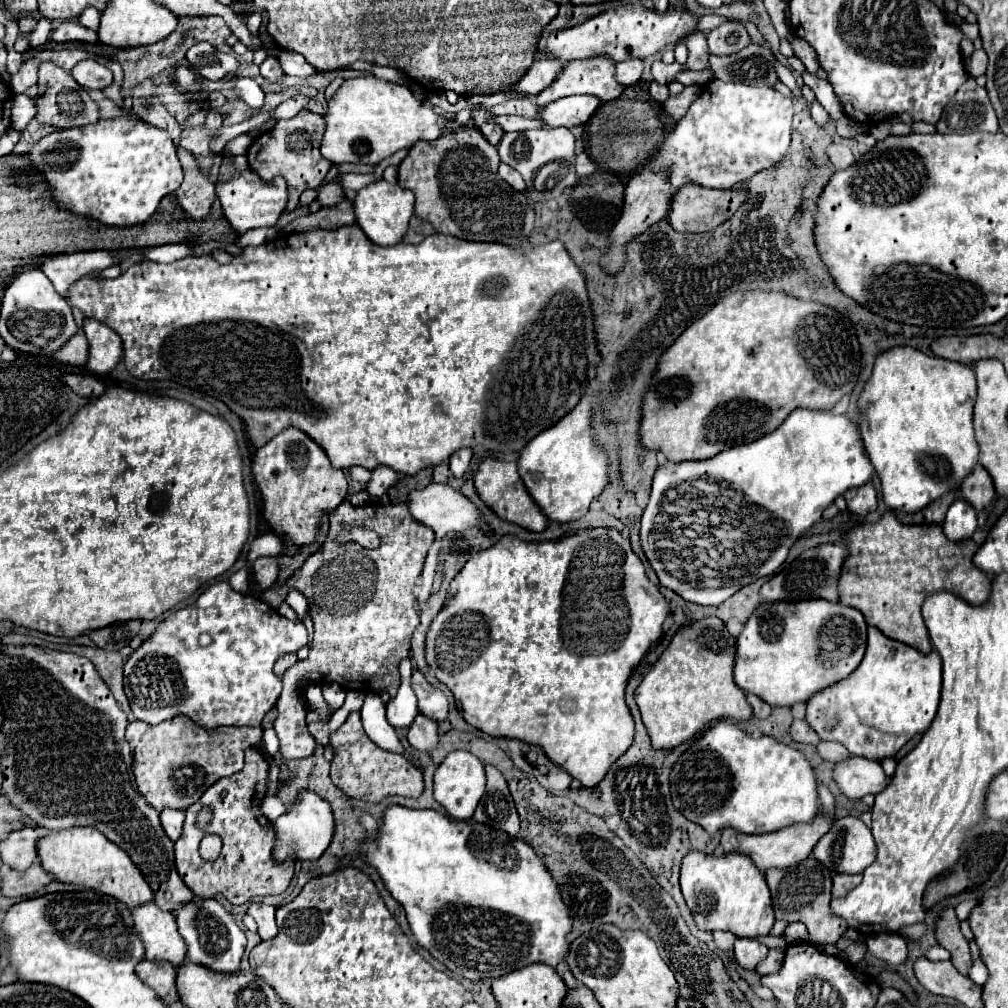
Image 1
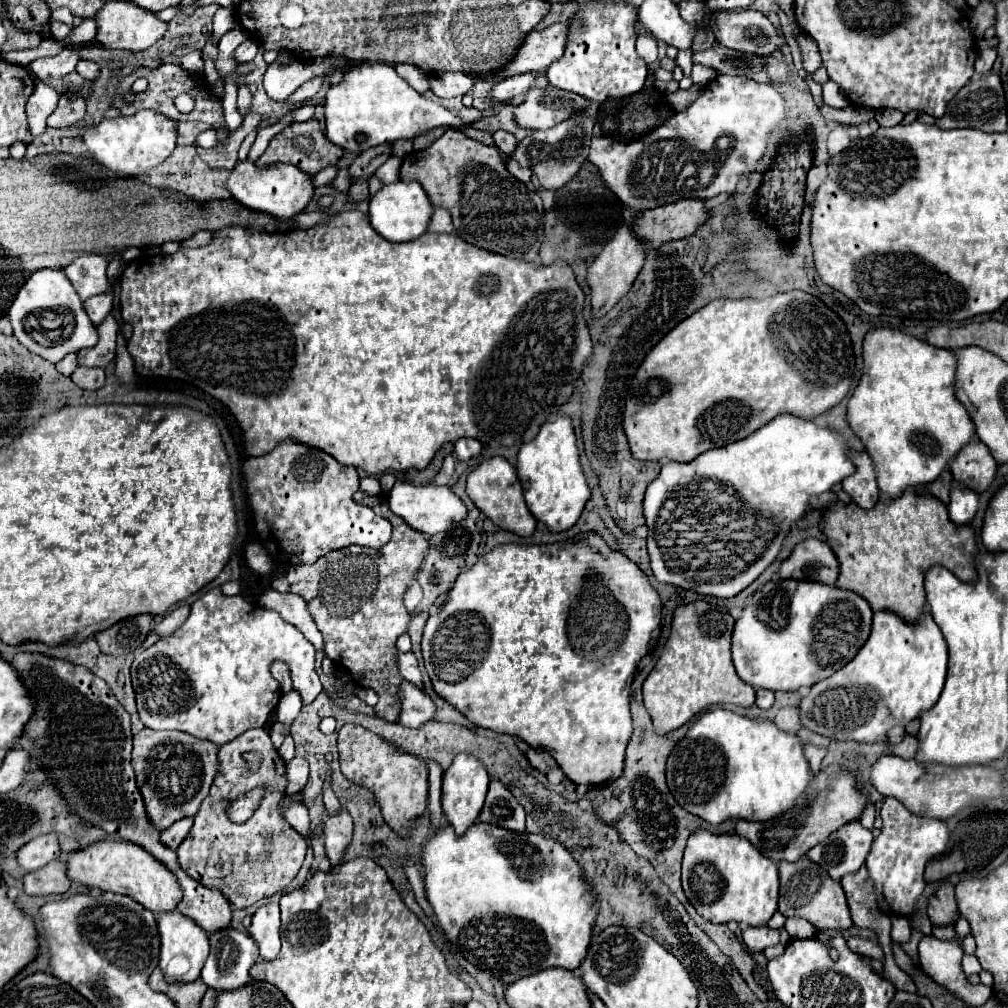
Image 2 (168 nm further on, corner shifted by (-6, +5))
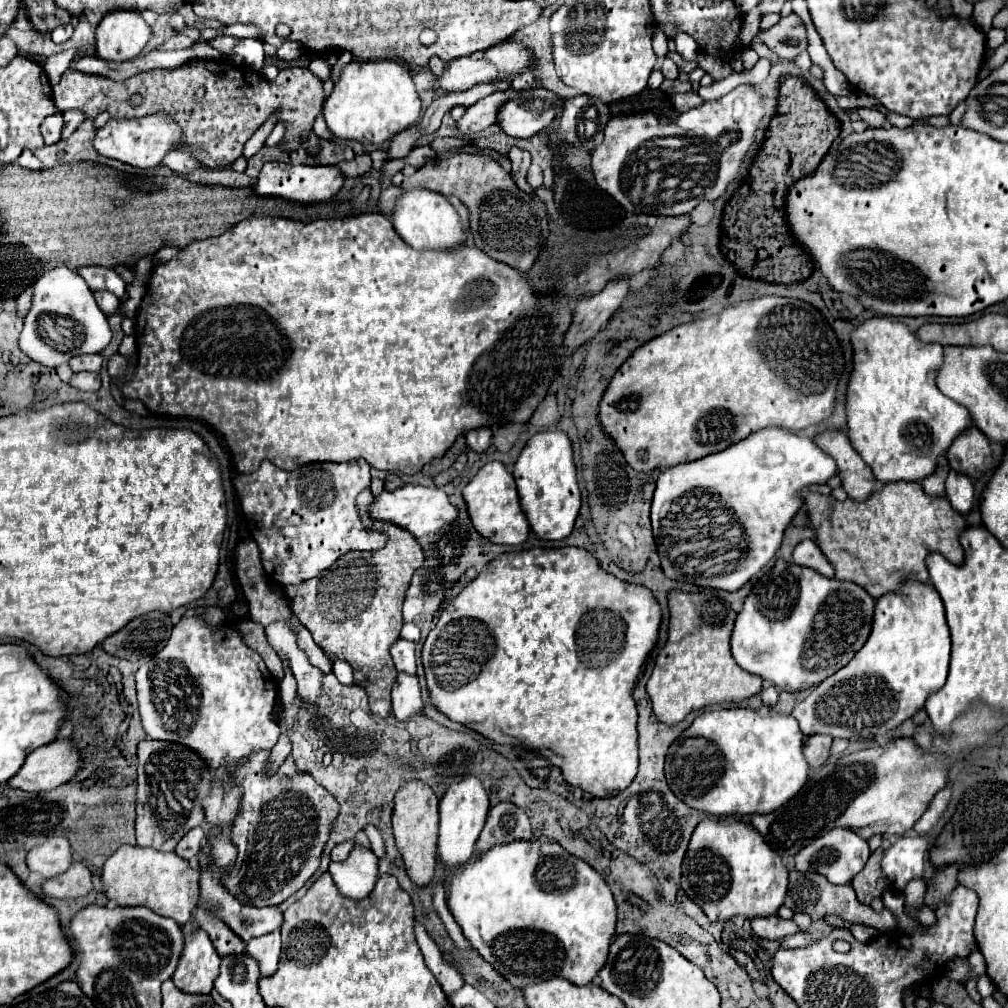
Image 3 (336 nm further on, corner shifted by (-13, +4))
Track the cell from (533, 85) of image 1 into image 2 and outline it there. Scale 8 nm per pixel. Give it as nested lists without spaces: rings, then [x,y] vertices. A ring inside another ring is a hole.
[[[525,72],[525,74],[515,74],[509,78],[503,78],[501,82],[495,84],[493,94],[489,96],[495,102],[505,102],[511,98],[521,98],[523,94],[527,94],[531,88],[535,88],[535,80],[537,80],[537,72]]]

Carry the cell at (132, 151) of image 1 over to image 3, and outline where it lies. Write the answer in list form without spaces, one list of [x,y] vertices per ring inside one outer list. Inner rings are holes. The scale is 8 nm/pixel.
[[[156,113],[142,119],[110,119],[104,127],[96,131],[94,149],[104,157],[118,159],[140,169],[148,169],[160,165],[160,161],[172,149],[172,145],[178,143],[178,137],[180,127],[166,113]]]

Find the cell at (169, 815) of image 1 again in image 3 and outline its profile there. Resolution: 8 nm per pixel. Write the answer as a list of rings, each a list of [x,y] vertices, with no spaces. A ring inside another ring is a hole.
[[[194,827],[194,829],[192,829],[190,833],[186,833],[186,837],[182,837],[182,841],[178,843],[176,855],[182,857],[182,859],[186,859],[186,861],[192,861],[192,859],[198,855],[204,837],[206,837],[204,829],[202,829],[202,827]]]

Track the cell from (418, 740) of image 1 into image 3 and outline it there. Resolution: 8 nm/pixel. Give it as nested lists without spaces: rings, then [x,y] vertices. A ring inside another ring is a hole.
[[[398,673],[392,685],[392,715],[398,721],[408,721],[412,715],[422,713],[422,697],[416,675]]]

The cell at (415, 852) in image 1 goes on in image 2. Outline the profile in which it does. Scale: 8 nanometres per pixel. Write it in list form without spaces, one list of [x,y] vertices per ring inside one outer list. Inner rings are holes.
[[[475,822],[463,836],[457,836],[451,824],[447,824],[427,834],[421,844],[419,866],[423,868],[427,902],[451,948],[501,982],[511,984],[553,966],[575,970],[585,958],[597,906],[583,880],[583,872],[579,872],[581,868],[559,842],[539,834],[511,832],[485,822]]]

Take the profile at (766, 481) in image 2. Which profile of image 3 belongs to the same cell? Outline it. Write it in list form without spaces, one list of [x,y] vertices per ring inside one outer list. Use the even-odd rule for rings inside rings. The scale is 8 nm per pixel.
[[[780,427],[762,429],[762,431],[752,433],[750,437],[742,439],[742,441],[730,445],[730,449],[724,449],[720,453],[708,455],[708,457],[692,461],[692,463],[684,463],[684,465],[664,469],[658,477],[658,481],[656,481],[656,491],[654,491],[654,499],[652,499],[652,529],[654,529],[658,555],[660,555],[660,561],[662,561],[662,571],[670,579],[686,581],[686,583],[700,585],[700,587],[712,587],[712,589],[724,589],[724,591],[740,589],[744,583],[748,583],[754,575],[758,575],[774,559],[774,555],[780,547],[786,525],[792,521],[792,517],[796,515],[796,511],[802,505],[802,499],[798,497],[798,491],[806,489],[812,483],[826,483],[836,473],[838,473],[838,469],[836,469],[834,459],[828,457],[810,437],[800,437],[800,435],[796,435],[792,431],[786,431],[786,429],[780,429]]]

